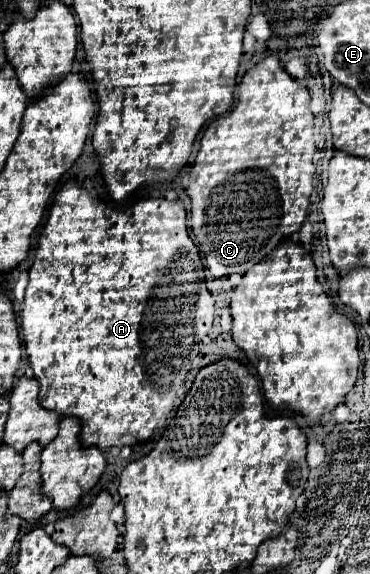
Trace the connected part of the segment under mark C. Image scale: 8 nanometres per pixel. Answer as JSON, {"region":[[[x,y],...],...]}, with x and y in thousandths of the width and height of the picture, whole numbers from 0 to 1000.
{"region":[[[724,94],[719,101],[708,101],[686,118],[676,118],[654,143],[643,146],[643,178],[638,178],[638,188],[611,202],[595,202],[584,209],[573,209],[562,216],[562,223],[551,226],[546,233],[546,244],[541,244],[541,261],[535,261],[535,272],[530,272],[530,282],[514,289],[514,321],[508,321],[508,341],[514,341],[514,352],[519,352],[519,366],[514,366],[514,397],[530,411],[530,425],[551,446],[551,463],[568,470],[568,481],[573,484],[595,484],[595,481],[622,481],[632,474],[643,477],[659,477],[659,470],[719,449],[719,443],[730,443],[741,436],[741,429],[751,422],[762,422],[762,415],[784,415],[795,404],[811,401],[827,373],[832,373],[832,355],[838,355],[838,338],[843,338],[843,310],[849,310],[849,265],[854,265],[854,254],[849,254],[849,199],[832,192],[832,178],[838,178],[838,164],[822,150],[811,150],[811,143],[800,136],[789,136],[757,111],[751,98],[746,94]]]}

